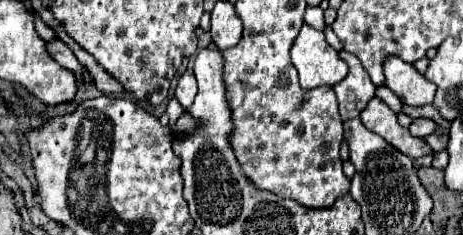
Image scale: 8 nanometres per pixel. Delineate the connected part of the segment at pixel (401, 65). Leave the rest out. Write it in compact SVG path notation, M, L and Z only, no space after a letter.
M395 56L385 62L387 86L403 100L407 106L427 106L433 104L435 84L427 82L423 74L417 72L413 64L407 64Z

